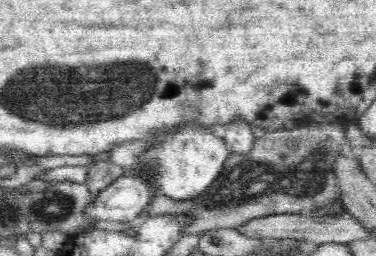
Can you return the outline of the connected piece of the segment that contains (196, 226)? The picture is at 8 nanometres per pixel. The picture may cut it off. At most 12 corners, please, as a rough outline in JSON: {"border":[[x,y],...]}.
{"border":[[343,121],[265,132],[230,154],[186,234],[307,213],[338,188]]}

